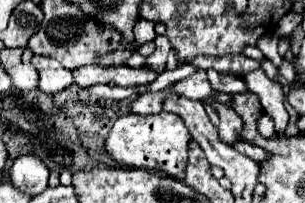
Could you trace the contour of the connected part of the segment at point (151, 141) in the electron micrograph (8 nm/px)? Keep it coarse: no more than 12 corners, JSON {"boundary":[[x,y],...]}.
{"boundary":[[124,114],[104,152],[124,168],[180,176],[190,138],[178,114]]}

